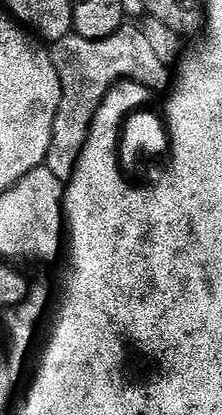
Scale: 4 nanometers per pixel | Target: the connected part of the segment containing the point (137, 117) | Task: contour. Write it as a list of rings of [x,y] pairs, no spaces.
[[[159,97],[154,103],[154,110],[152,107],[139,108],[136,111],[130,109],[122,114],[122,119],[118,119],[116,124],[116,137],[114,138],[114,163],[116,170],[118,170],[118,179],[123,179],[126,187],[131,187],[134,191],[150,191],[150,187],[158,187],[158,182],[161,179],[166,179],[166,171],[170,171],[170,163],[174,163],[174,127],[170,127],[170,105],[165,98]]]

